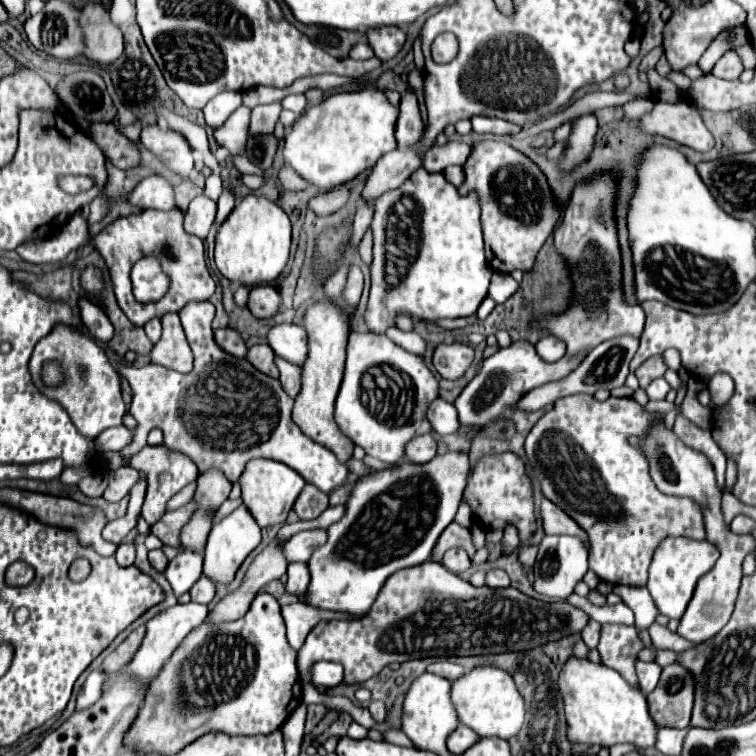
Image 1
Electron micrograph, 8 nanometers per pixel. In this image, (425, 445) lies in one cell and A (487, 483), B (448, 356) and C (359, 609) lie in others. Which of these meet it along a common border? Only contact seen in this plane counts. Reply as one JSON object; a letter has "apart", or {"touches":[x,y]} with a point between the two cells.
{"A":"apart","B":"apart","C":{"touches":[420,462]}}

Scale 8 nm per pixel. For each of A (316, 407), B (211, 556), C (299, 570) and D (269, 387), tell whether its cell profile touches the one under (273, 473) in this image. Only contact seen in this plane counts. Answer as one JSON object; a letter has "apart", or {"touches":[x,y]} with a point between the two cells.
{"A":"apart","B":{"touches":[252,515]},"C":"apart","D":{"touches":[275,461]}}

